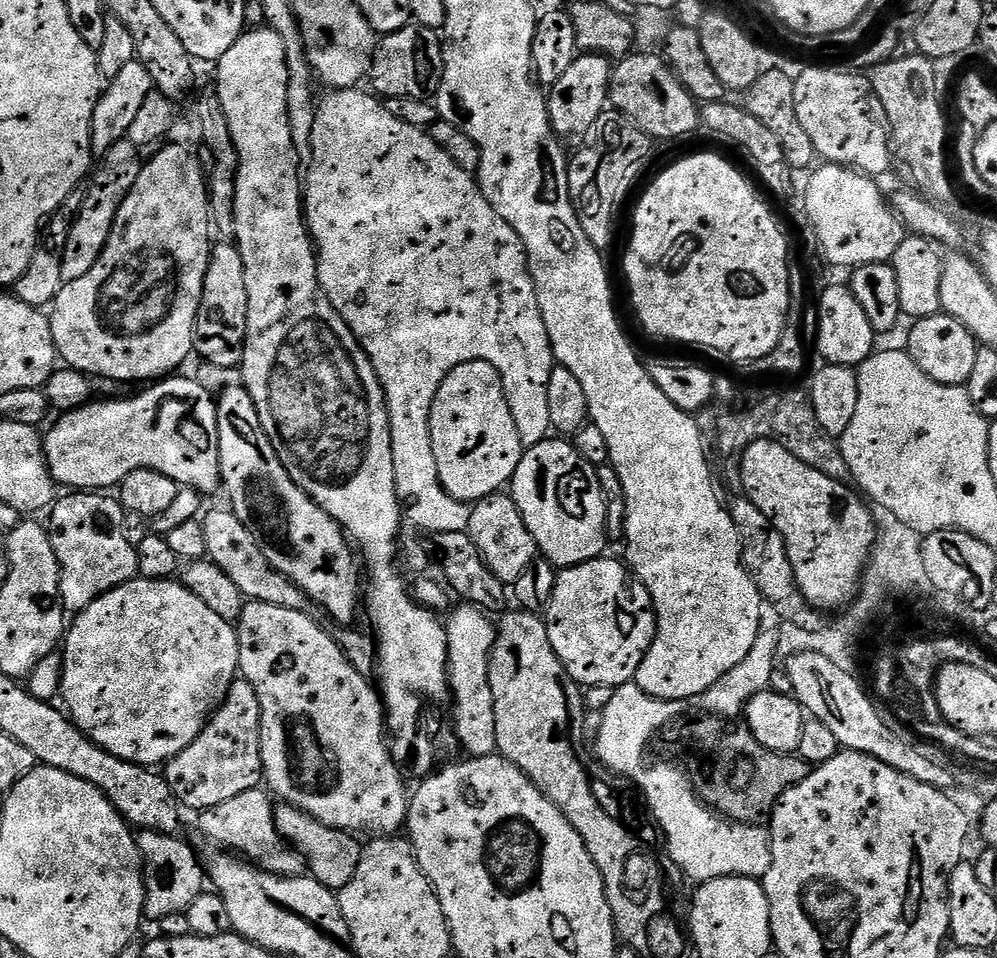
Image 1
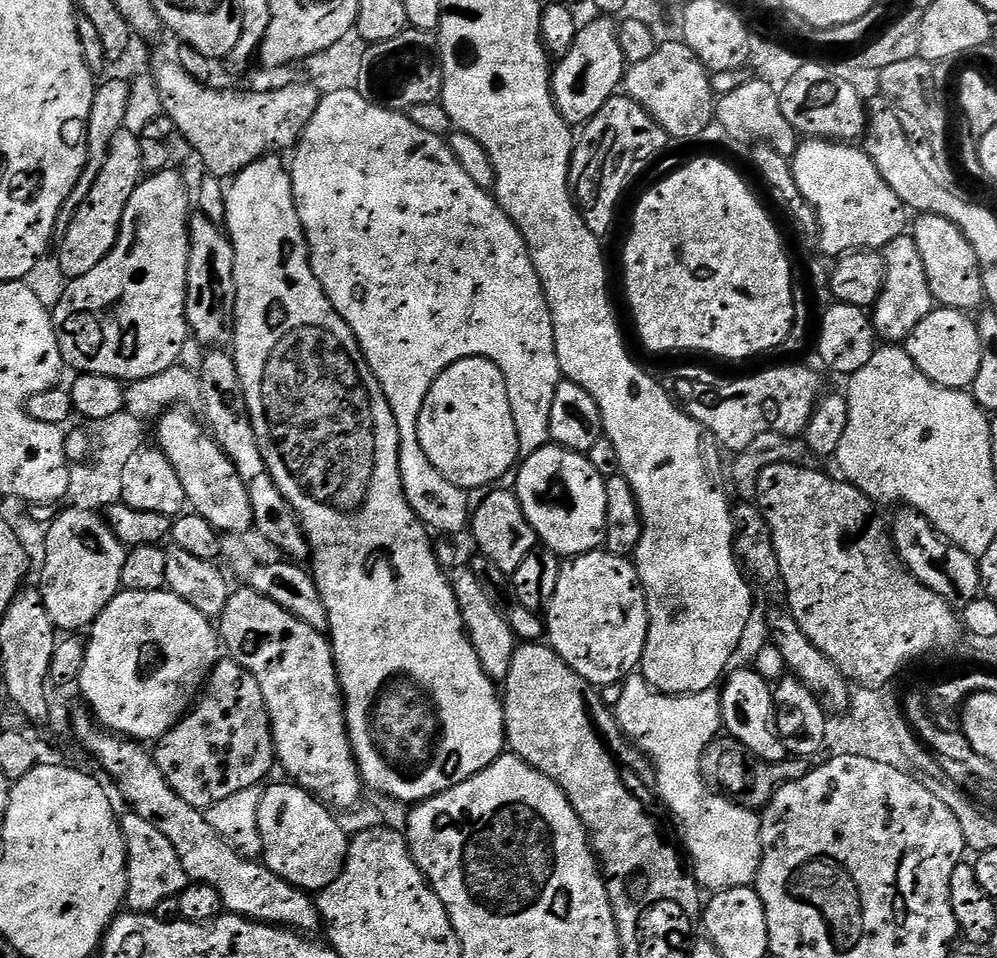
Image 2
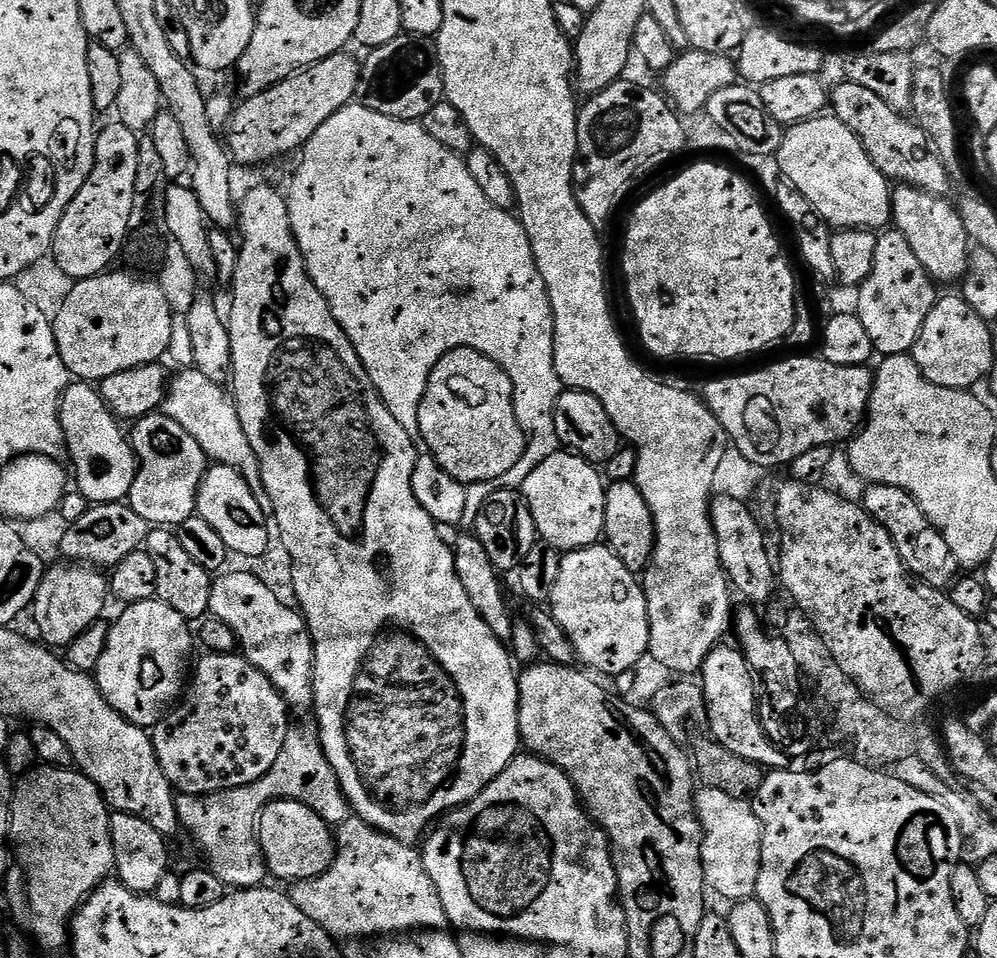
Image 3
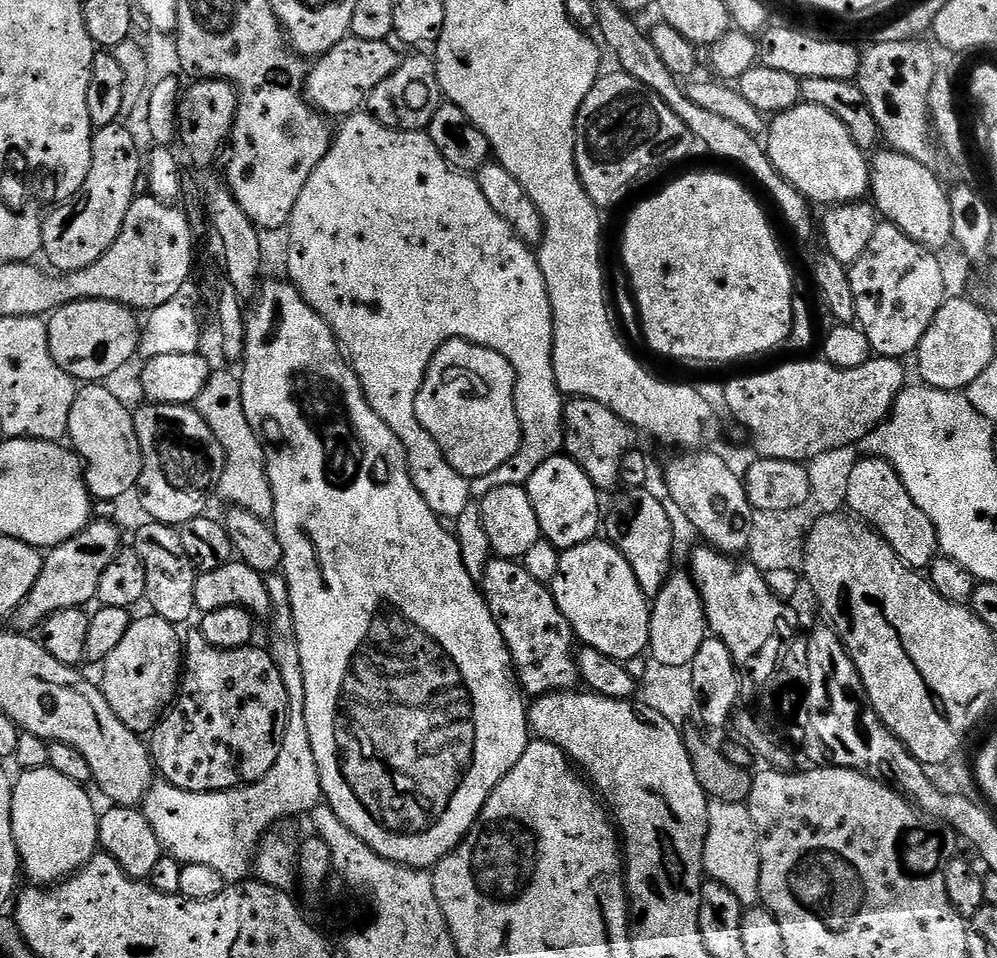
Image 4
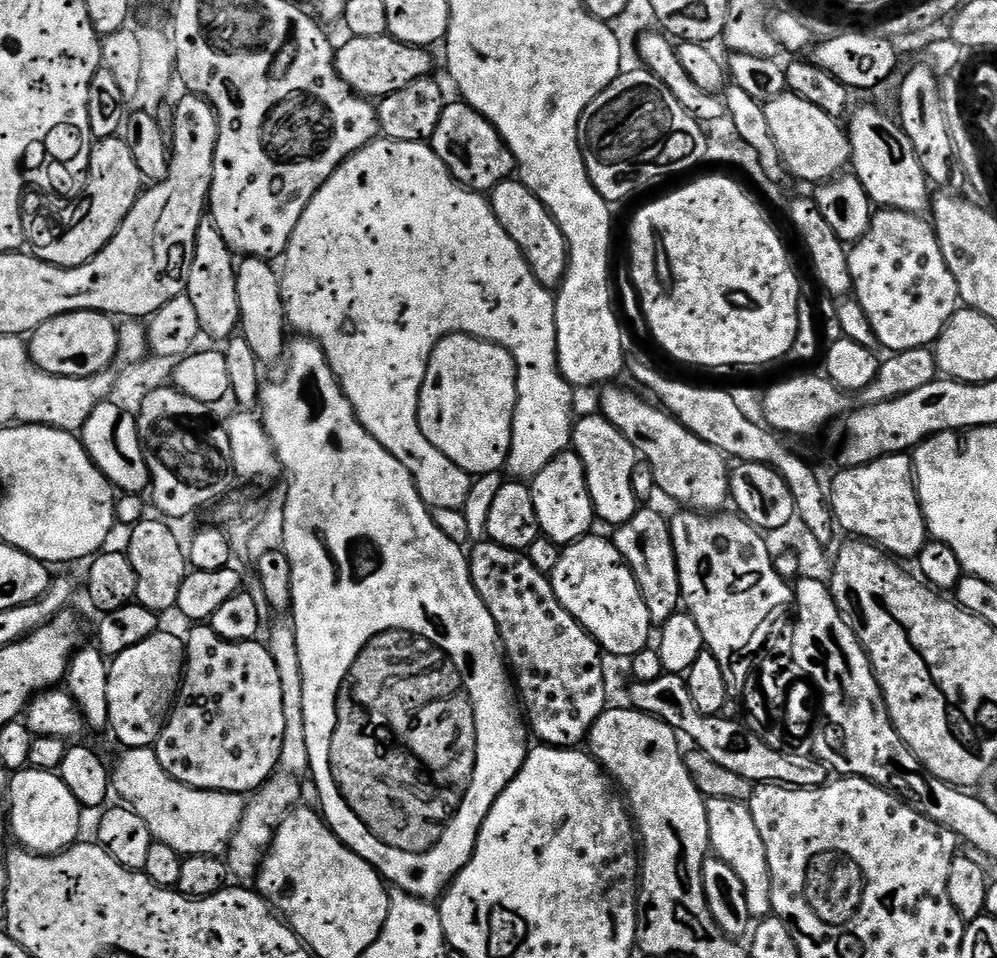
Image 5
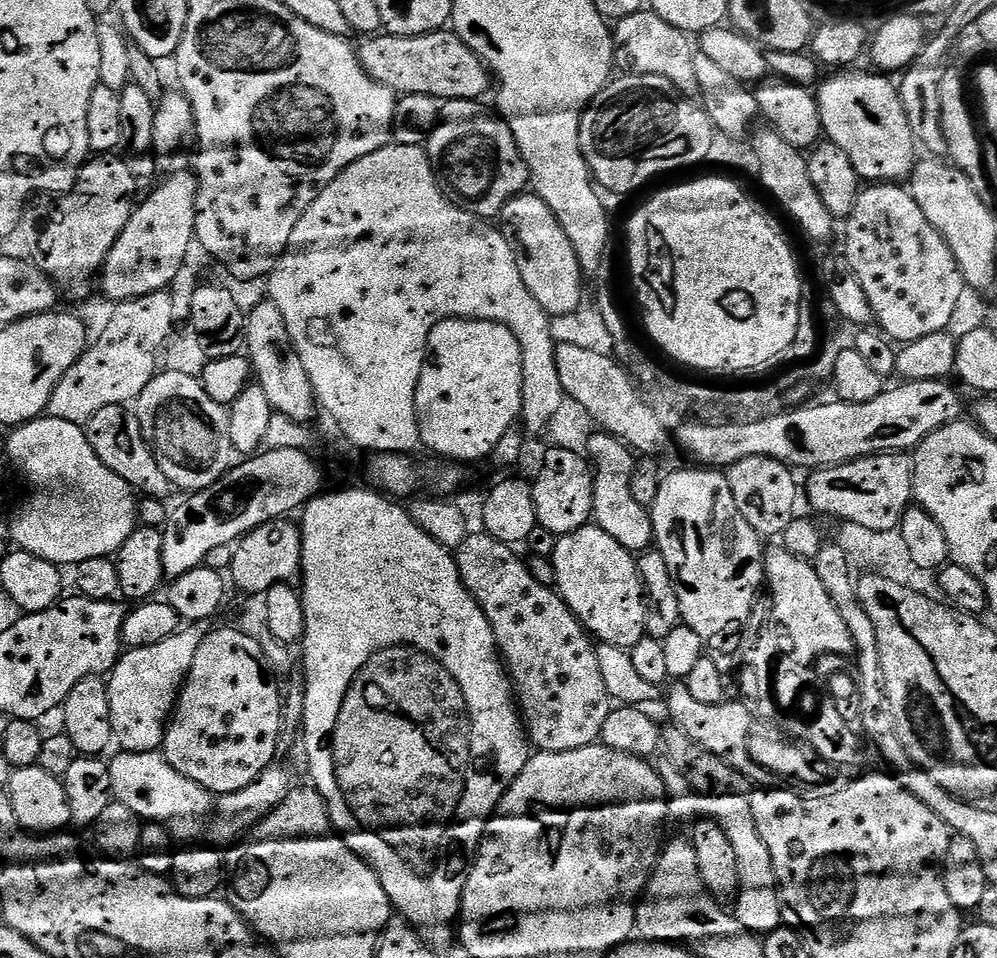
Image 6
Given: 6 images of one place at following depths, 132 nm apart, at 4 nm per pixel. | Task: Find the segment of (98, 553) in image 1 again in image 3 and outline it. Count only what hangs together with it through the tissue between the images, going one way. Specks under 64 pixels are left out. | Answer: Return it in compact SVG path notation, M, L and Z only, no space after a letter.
M59 563L45 571L32 599L30 613L40 631L39 639L53 649L64 650L74 638L78 638L78 634L82 634L82 630L86 630L86 626L105 615L104 603L110 600L110 580L99 567L91 564Z

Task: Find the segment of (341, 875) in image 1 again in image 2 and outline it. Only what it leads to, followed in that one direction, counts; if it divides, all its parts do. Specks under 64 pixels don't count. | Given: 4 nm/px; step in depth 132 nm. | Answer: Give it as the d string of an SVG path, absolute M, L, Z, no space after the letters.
M291 782L283 783L269 783L264 788L262 802L258 806L258 830L262 834L264 847L262 863L271 872L278 874L278 878L290 882L295 888L300 888L309 894L319 894L326 886L330 886L330 882L334 882L334 878L338 878L338 874L342 874L348 857L349 837L344 835L339 823L332 824L329 828L308 828L307 822L300 819L303 816L313 816L316 820L322 819L326 811L325 805L304 788Z

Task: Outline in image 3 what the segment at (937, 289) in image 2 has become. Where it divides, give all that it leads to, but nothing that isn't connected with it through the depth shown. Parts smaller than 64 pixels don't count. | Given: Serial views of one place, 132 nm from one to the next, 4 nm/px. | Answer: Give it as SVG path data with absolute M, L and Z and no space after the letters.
M897 187L892 193L891 223L895 231L903 234L906 242L910 242L918 262L926 266L933 280L960 282L968 269L970 239L957 212L957 205L948 202L945 197L923 192L920 188Z

